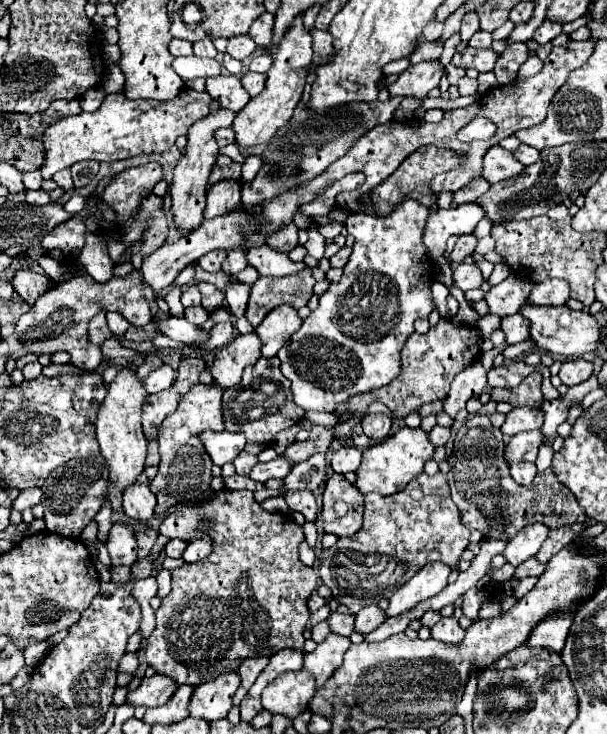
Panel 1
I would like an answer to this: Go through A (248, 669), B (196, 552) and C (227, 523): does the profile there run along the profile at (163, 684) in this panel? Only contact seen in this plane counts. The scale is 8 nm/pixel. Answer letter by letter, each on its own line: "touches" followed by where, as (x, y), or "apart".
A: apart
B: apart
C: touches (169, 677)

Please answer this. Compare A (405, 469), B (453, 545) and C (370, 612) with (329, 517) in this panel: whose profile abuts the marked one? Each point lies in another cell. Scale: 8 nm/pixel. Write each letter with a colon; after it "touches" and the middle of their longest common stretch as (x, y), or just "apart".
A: touches (358, 490)
B: touches (362, 522)
C: apart

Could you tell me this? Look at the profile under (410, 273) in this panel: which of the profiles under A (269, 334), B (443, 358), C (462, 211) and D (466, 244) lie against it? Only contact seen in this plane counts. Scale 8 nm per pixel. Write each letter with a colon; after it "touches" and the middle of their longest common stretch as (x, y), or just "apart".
A: touches (290, 337)
B: touches (385, 384)
C: touches (424, 243)
D: apart

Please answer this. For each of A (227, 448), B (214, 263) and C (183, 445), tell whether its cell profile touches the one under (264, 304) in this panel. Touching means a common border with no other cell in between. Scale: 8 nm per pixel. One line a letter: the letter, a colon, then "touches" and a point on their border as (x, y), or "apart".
A: apart
B: apart
C: apart

